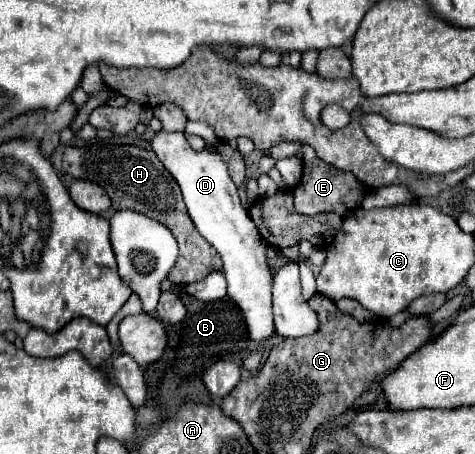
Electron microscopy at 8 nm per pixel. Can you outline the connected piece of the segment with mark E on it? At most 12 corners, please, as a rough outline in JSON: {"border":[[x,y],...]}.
{"border":[[304,147],[294,193],[304,215],[360,207],[366,189],[352,173]]}

